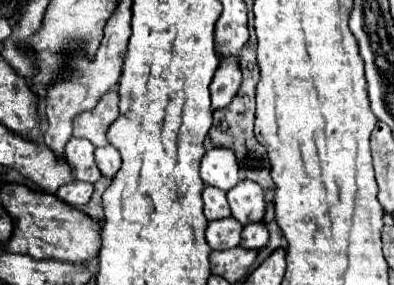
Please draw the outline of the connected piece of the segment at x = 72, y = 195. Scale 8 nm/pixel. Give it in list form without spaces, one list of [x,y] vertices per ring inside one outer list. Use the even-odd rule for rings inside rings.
[[[69,182],[69,184],[63,184],[63,188],[59,188],[59,192],[55,196],[71,206],[81,206],[81,204],[89,202],[91,194],[93,194],[93,184]]]

